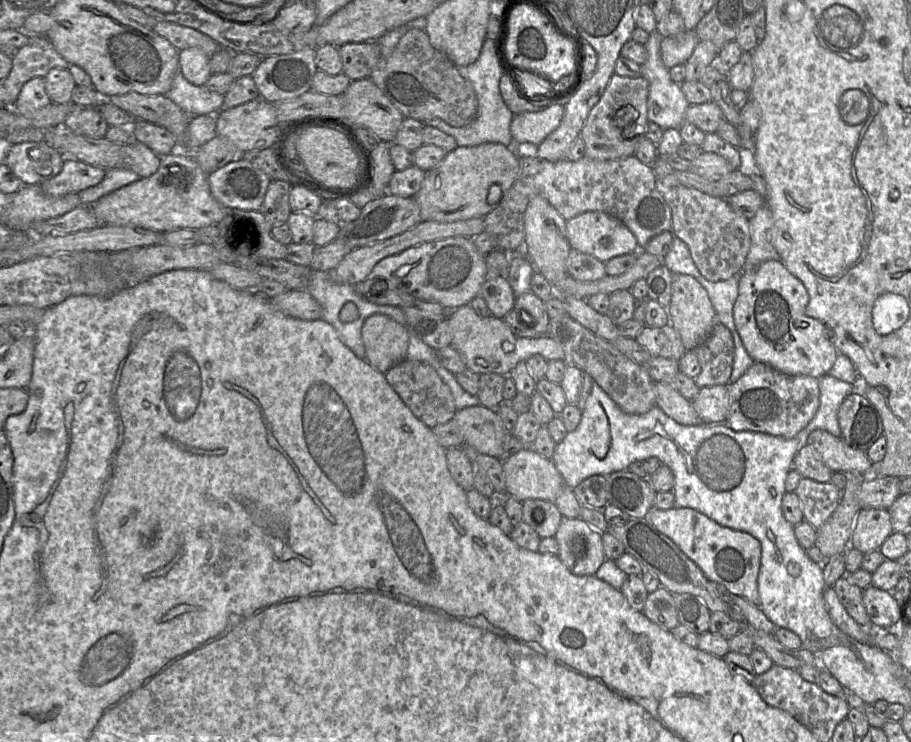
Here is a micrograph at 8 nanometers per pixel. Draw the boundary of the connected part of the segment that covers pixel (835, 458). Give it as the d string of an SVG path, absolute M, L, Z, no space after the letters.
M816 429L809 434L807 444L833 472L856 472L864 477L872 472L873 463L866 451L851 447L841 436Z

